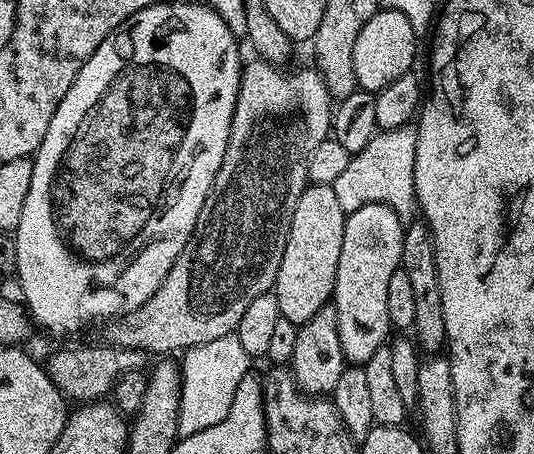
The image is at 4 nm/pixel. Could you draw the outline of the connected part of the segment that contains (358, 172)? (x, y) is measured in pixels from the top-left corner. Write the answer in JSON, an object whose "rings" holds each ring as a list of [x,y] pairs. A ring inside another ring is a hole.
{"rings":[[[412,124],[396,130],[379,131],[364,150],[355,153],[332,184],[340,208],[349,214],[361,206],[384,204],[396,213],[404,226],[413,223],[418,212],[415,194],[417,137],[418,129]]]}

